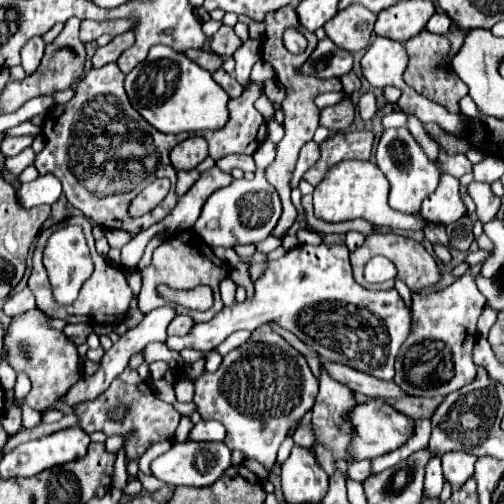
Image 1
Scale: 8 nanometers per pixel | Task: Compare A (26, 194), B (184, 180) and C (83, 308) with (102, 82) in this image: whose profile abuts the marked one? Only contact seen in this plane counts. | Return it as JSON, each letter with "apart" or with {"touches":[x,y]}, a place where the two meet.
{"A":{"touches":[56,178]},"B":{"touches":[175,185]},"C":{"touches":[86,216]}}

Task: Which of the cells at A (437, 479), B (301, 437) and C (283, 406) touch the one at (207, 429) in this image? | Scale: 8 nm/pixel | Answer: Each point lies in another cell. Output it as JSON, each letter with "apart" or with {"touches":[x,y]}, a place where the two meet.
{"A":"apart","B":"apart","C":{"touches":[221,423]}}

